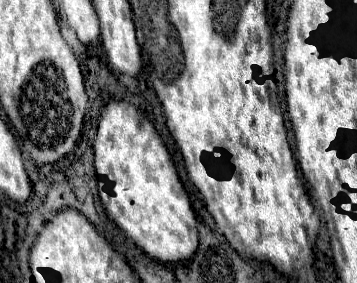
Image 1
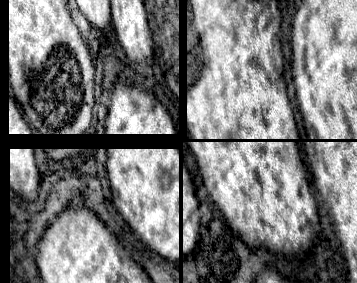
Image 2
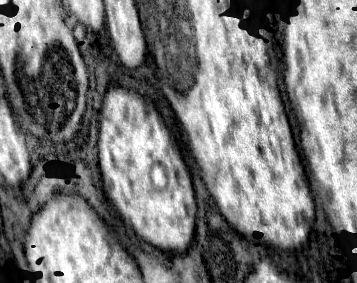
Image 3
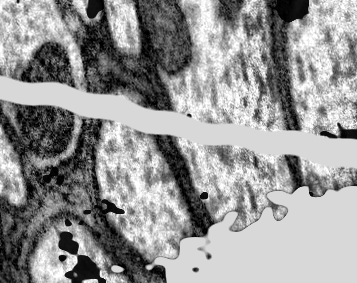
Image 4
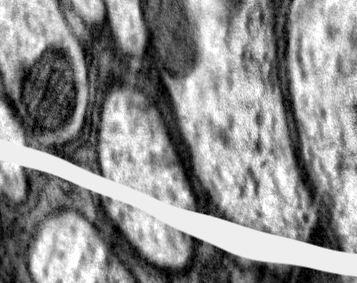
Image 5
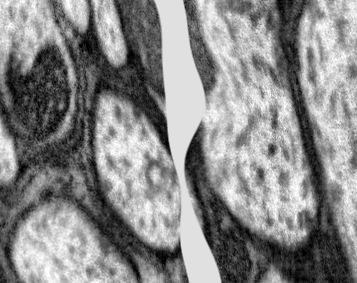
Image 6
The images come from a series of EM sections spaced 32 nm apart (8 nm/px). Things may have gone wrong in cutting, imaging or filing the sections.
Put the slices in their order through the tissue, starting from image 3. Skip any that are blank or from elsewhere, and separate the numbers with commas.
3, 6, 2, 5, 4, 1

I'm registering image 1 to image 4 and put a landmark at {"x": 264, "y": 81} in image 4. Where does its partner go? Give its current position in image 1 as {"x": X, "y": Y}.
{"x": 263, "y": 91}

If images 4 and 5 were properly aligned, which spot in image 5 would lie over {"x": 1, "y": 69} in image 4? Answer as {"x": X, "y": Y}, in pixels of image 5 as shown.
{"x": 2, "y": 73}

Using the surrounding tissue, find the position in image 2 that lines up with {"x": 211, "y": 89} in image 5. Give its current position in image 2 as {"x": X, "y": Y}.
{"x": 216, "y": 98}

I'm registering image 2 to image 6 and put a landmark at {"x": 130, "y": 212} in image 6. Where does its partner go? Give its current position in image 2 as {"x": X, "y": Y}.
{"x": 142, "y": 219}

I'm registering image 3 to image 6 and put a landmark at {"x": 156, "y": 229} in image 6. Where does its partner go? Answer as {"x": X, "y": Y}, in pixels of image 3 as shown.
{"x": 160, "y": 229}

